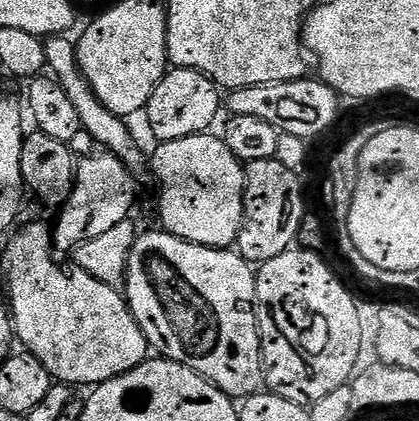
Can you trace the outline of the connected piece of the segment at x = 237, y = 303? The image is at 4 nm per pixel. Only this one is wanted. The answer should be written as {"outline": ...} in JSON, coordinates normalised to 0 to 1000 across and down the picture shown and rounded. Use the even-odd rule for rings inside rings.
{"outline":[[[394,549],[377,553],[332,551],[322,568],[320,584],[313,587],[303,610],[303,639],[298,648],[296,703],[303,724],[310,727],[315,748],[325,767],[339,779],[339,791],[348,800],[351,822],[368,829],[370,841],[384,843],[394,855],[418,857],[432,867],[444,867],[453,876],[465,876],[487,900],[496,900],[525,929],[542,933],[551,948],[585,948],[618,931],[630,914],[630,879],[625,874],[625,798],[616,784],[616,739],[611,732],[611,639],[599,622],[585,620],[575,601],[549,591],[508,591],[487,587],[468,577],[449,577],[420,558]]]}

